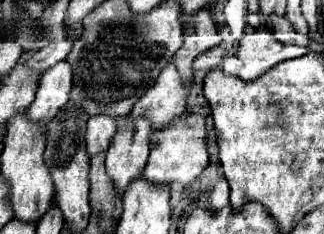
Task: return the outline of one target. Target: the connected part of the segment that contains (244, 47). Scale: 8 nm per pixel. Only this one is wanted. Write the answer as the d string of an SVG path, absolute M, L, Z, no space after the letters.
M258 27L242 35L242 41L238 45L238 59L242 61L242 69L238 73L244 81L254 81L260 77L268 67L278 65L286 59L296 59L306 55L308 47L298 45L284 45L274 39L268 27Z

